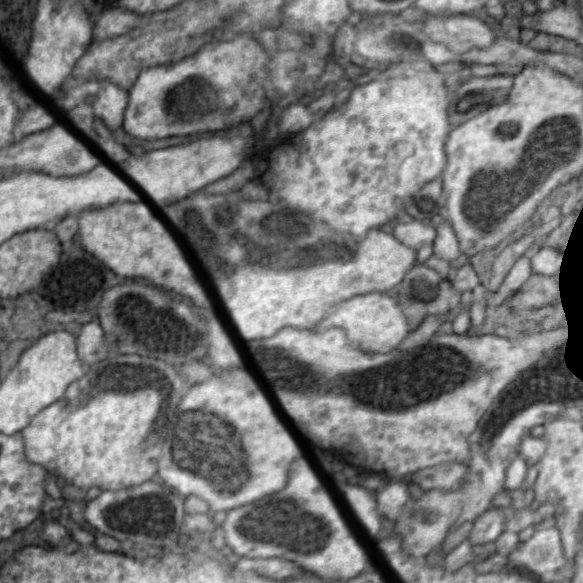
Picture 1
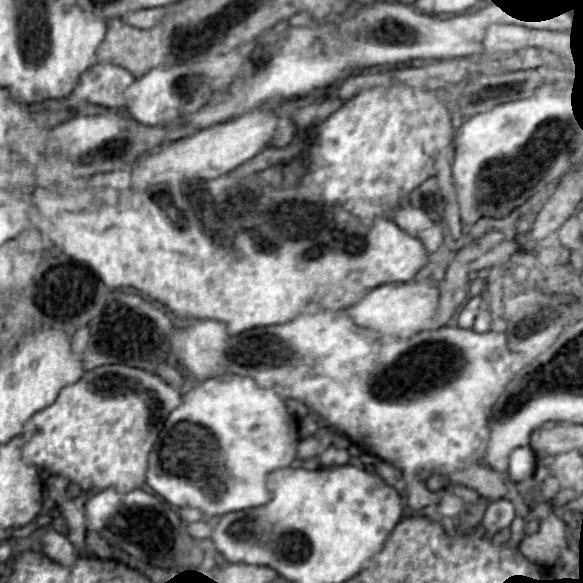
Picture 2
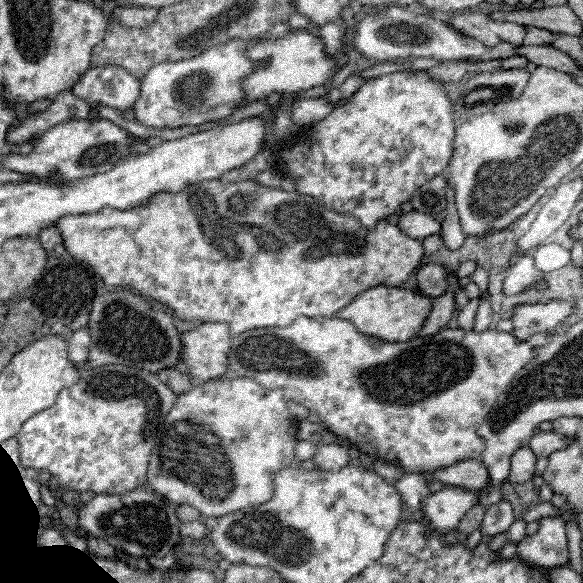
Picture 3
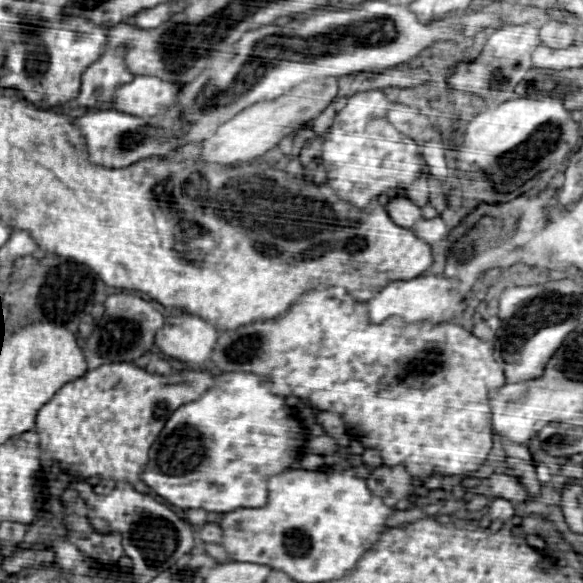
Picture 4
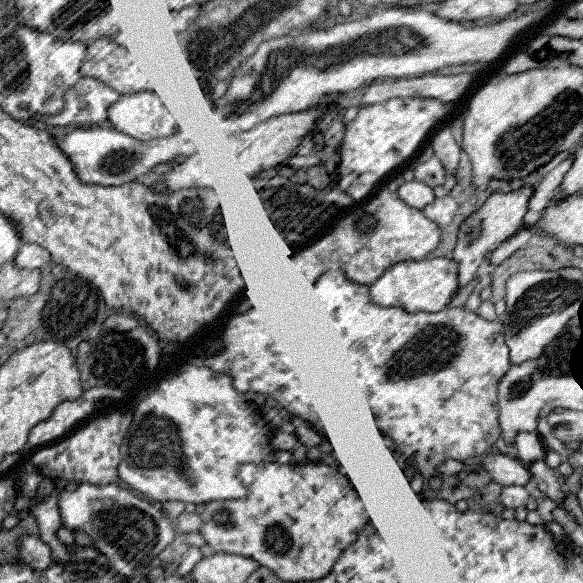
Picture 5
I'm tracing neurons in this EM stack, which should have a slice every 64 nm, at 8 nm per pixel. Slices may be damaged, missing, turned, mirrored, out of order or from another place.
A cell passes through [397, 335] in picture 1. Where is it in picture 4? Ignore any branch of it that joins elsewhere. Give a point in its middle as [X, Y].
[430, 298]

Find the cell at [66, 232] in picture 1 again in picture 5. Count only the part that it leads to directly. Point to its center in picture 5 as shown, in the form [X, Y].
[30, 256]

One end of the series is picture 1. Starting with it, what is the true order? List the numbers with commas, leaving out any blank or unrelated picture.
1, 3, 2, 5, 4

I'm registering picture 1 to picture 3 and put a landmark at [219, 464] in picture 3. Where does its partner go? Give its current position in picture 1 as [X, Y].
[231, 455]

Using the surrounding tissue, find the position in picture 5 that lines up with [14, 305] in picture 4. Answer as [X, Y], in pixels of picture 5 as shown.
[19, 319]

